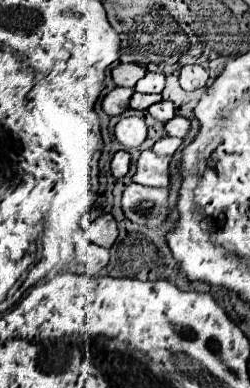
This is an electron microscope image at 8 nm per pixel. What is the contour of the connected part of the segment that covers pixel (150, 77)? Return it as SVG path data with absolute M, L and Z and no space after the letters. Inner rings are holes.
M147 73L143 79L137 81L135 91L139 91L139 93L161 93L163 87L165 87L165 75Z

